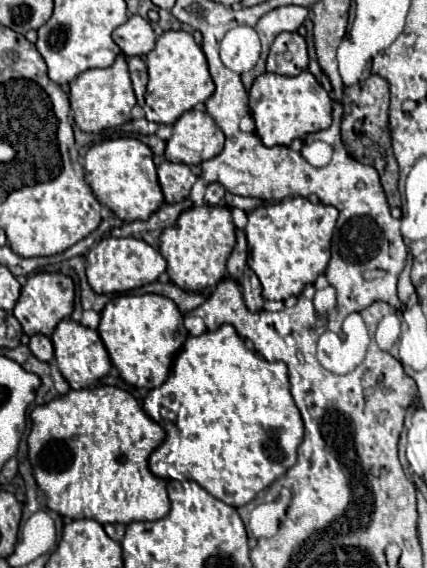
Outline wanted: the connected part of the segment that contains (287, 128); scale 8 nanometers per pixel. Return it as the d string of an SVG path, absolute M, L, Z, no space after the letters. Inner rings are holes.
M302 71L296 77L264 73L250 89L250 109L256 121L256 133L266 147L290 145L294 139L328 129L332 123L332 99L310 71Z

